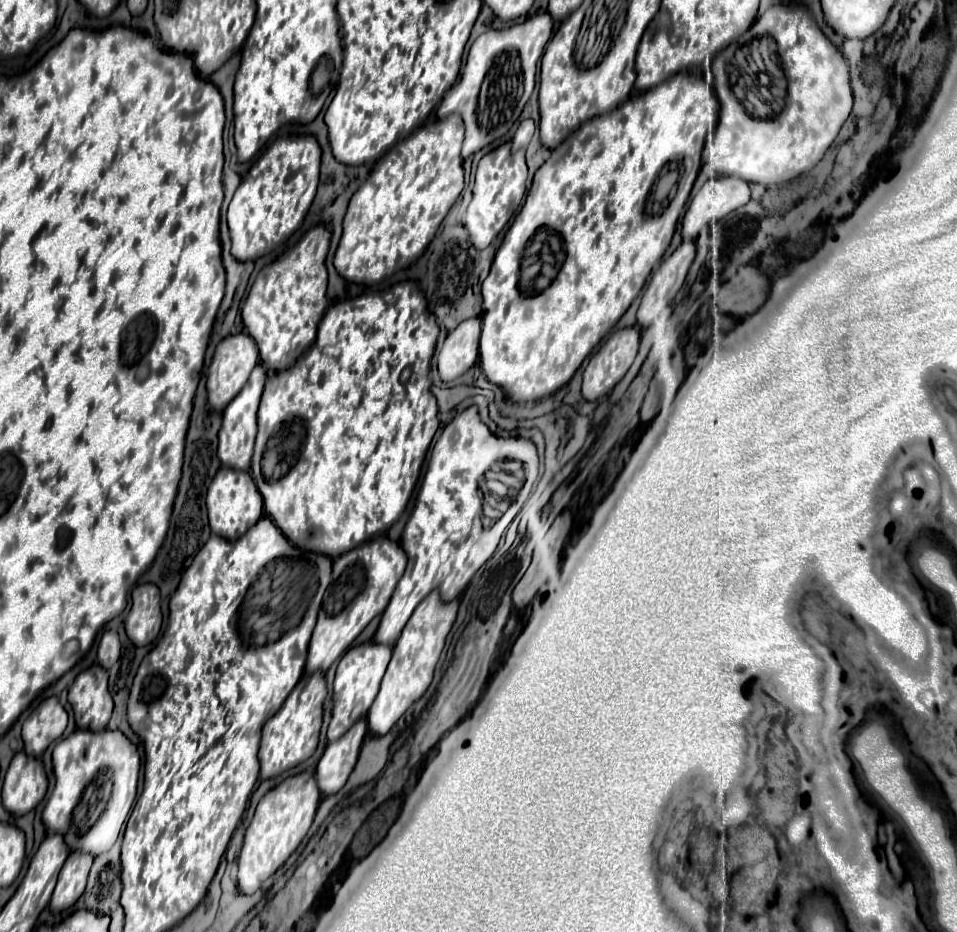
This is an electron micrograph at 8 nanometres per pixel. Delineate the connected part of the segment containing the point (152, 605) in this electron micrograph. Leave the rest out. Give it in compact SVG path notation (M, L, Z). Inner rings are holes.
M140 584L132 590L132 608L124 620L126 634L136 646L150 644L160 634L160 596L154 584Z

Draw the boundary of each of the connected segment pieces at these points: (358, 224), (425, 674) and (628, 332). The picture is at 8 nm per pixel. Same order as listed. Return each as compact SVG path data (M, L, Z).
M450 114L442 120L430 122L414 130L408 138L392 146L376 164L366 182L350 198L348 212L344 216L344 234L340 238L334 266L344 280L358 284L374 284L384 276L394 274L398 268L412 264L430 244L436 228L444 220L450 206L456 202L464 188L462 170L462 142L464 142L464 122L458 114Z
M432 590L432 594L428 594L428 598L420 602L420 606L416 606L412 618L406 622L398 642L394 644L394 654L384 674L380 692L366 716L372 734L386 734L396 724L396 720L410 708L410 704L414 704L430 686L436 662L444 648L444 640L456 620L458 604L458 598L452 602L442 602L436 590Z
M636 326L616 330L602 342L582 376L582 396L586 400L598 400L612 392L634 362L638 342L640 330Z

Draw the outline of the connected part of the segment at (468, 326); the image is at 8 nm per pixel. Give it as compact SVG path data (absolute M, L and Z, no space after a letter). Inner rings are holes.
M468 318L460 322L444 340L438 354L438 372L444 382L458 378L478 358L480 340L480 318Z

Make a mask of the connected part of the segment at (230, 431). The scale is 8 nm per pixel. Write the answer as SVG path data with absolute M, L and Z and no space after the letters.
M256 364L248 382L244 384L244 388L238 392L238 396L222 412L222 428L218 432L218 440L220 440L218 442L218 458L224 466L232 466L238 470L250 468L254 436L256 436L256 410L258 410L258 402L260 402L262 390L264 390L266 376L268 376L266 368L262 364Z

